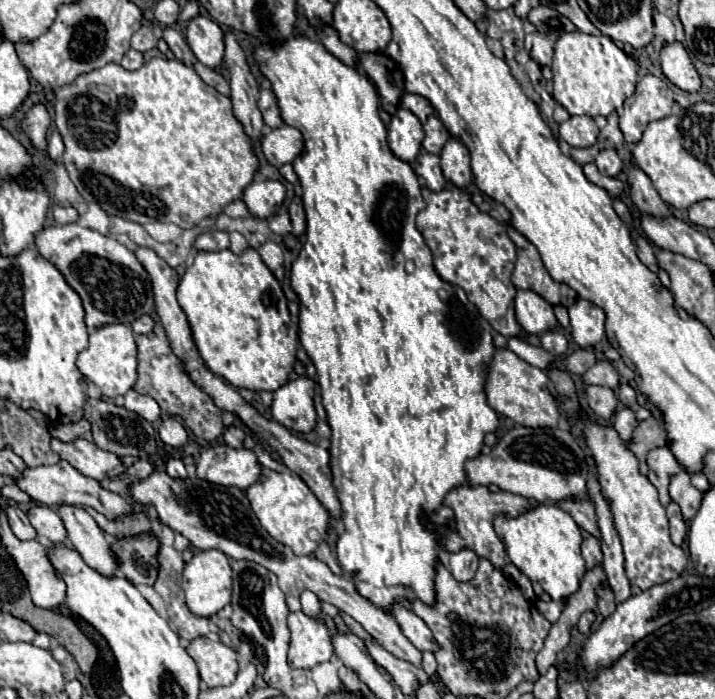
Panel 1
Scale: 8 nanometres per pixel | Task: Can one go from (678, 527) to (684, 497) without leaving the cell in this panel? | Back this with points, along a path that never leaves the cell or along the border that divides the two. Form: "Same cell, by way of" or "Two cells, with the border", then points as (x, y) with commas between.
Two cells, with the border (671, 501), (674, 501), (680, 507), (684, 522), (689, 523)

